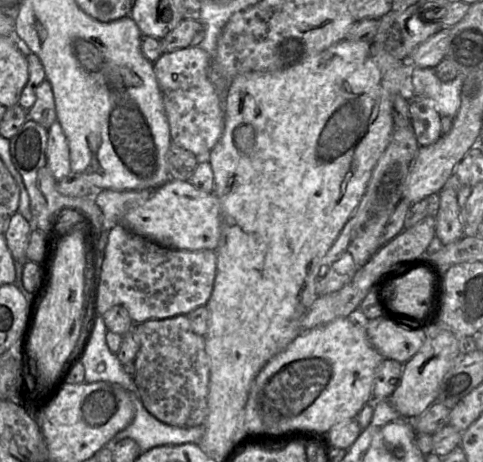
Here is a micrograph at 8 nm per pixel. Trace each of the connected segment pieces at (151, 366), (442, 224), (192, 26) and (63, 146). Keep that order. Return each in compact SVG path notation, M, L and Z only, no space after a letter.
M186 315L133 324L131 333L139 345L133 381L147 412L171 426L190 428L203 424L208 414L210 379L204 337L194 333Z
M453 174L439 192L440 205L436 214L436 237L442 246L463 237L463 223L457 201L457 179Z
M183 19L161 39L162 54L188 47L198 47L205 38L205 29L199 20Z
M56 120L48 130L47 162L56 181L71 172L70 152L66 136Z

